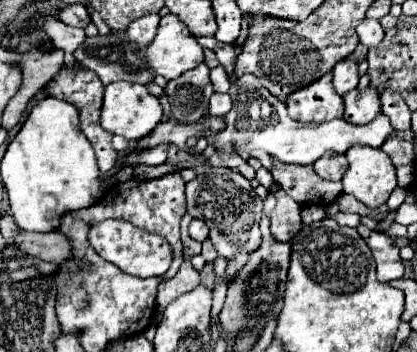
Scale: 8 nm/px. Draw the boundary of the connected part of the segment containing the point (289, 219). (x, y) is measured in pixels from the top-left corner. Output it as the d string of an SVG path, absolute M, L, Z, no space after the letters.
M278 182L270 186L270 192L278 200L276 208L270 214L270 232L276 240L288 242L302 226L300 204L294 202L290 196L286 196L286 192L282 192L282 186Z

